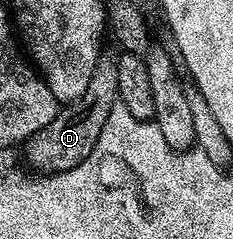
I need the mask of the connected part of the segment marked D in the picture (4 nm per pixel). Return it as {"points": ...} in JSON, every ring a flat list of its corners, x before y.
{"points":[[101,57,94,67,90,77,89,87,82,97,69,104,64,104,57,115,45,127,30,136,23,145,25,157,30,165,40,174,55,174,68,172,85,161,93,151,101,129,105,127,109,113,118,104,119,90,117,89,117,61]]}

